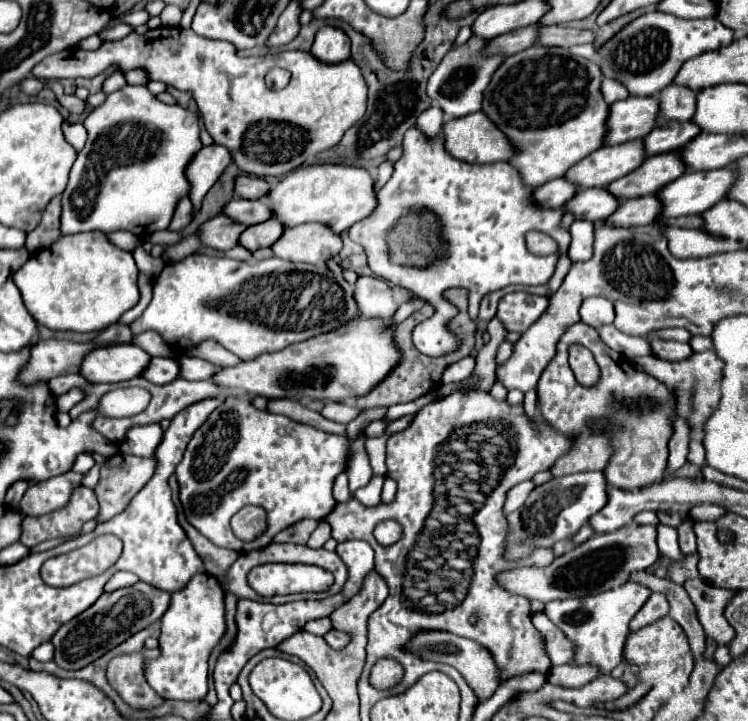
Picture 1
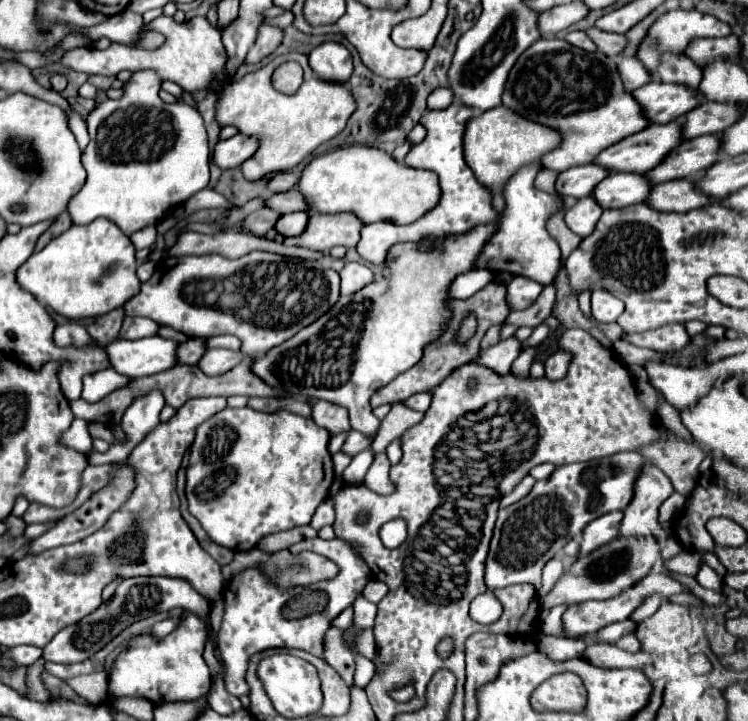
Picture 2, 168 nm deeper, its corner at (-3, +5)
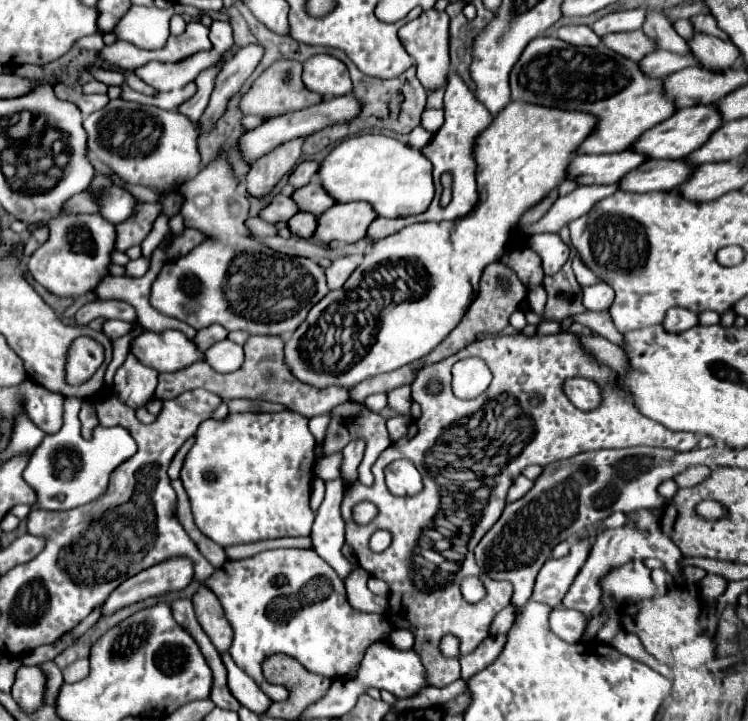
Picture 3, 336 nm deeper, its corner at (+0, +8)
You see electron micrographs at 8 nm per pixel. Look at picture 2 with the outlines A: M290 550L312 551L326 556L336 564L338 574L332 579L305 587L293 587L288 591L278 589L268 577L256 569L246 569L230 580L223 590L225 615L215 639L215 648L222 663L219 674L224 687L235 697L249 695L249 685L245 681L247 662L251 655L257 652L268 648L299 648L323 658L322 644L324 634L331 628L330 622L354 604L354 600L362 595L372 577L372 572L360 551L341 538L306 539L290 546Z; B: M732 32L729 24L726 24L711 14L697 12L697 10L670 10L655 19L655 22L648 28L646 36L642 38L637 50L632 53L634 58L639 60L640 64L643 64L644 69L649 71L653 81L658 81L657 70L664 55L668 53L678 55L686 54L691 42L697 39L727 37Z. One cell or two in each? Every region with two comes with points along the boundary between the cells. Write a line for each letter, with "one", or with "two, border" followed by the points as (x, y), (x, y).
A: one
B: one

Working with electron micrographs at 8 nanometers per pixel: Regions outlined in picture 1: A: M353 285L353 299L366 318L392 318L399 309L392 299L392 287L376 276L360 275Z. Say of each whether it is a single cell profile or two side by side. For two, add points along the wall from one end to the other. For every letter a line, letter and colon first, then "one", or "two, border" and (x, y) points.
A: one

